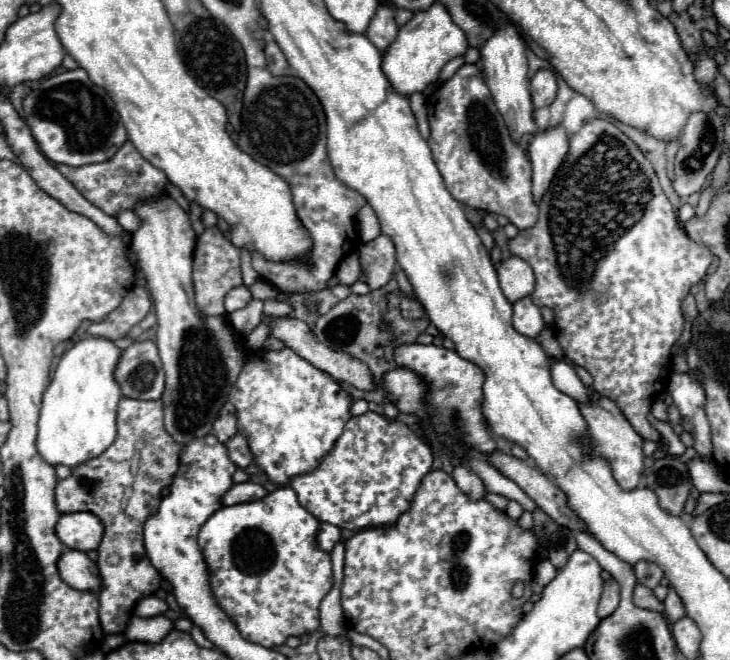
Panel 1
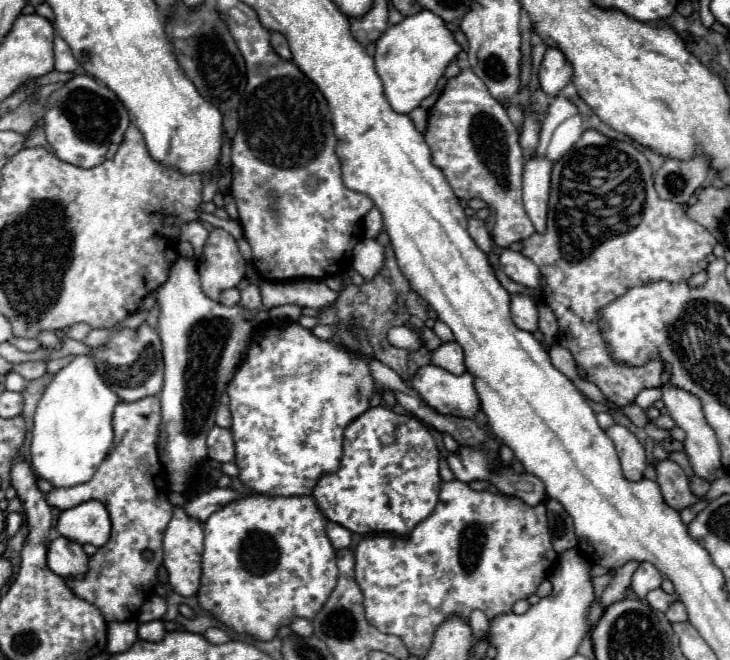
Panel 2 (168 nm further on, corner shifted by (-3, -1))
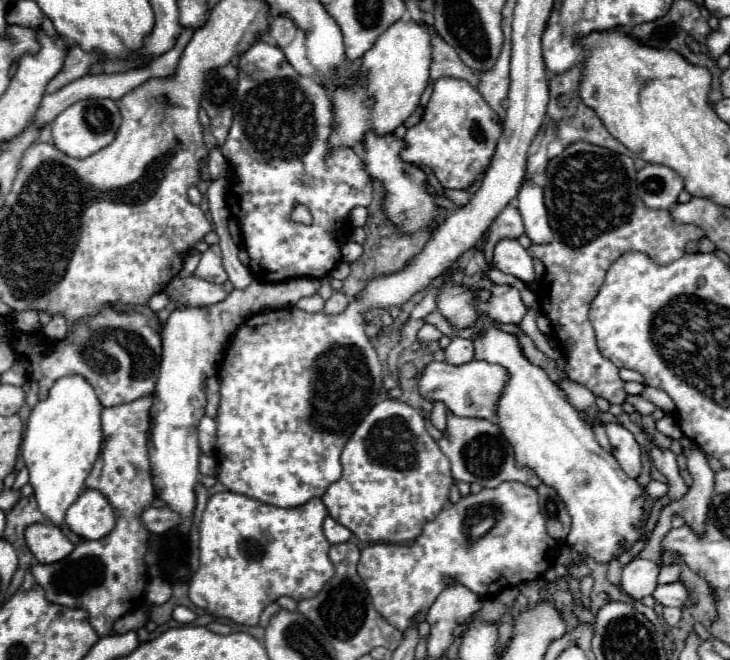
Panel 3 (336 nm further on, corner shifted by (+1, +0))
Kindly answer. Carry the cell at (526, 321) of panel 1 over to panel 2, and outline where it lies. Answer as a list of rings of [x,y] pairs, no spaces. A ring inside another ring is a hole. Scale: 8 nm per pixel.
[[[512,295],[512,321],[524,329],[524,331],[536,331],[538,329],[538,311],[536,303],[528,295]]]

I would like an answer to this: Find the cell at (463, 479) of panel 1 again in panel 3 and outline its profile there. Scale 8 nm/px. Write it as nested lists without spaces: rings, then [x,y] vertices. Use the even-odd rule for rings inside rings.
[[[448,412],[448,428],[438,444],[450,460],[454,480],[462,480],[468,484],[478,482],[484,488],[496,488],[506,480],[518,480],[532,488],[540,486],[540,478],[530,468],[516,468],[514,450],[494,422],[480,418],[460,418]]]

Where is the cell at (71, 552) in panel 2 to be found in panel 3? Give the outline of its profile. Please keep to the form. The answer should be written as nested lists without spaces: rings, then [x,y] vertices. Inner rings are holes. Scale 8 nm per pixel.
[[[34,524],[26,528],[26,542],[40,564],[60,562],[74,550],[74,544],[62,534],[62,530],[50,524]]]

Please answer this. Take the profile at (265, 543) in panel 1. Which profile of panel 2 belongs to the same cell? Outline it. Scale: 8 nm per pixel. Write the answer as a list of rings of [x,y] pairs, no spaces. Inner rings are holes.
[[[246,495],[230,501],[208,517],[204,529],[202,577],[198,589],[198,603],[210,611],[218,621],[236,633],[246,633],[262,641],[270,641],[280,625],[290,625],[294,617],[314,619],[316,611],[324,607],[328,595],[336,587],[338,567],[336,551],[326,535],[328,519],[320,511],[314,497],[268,497]]]

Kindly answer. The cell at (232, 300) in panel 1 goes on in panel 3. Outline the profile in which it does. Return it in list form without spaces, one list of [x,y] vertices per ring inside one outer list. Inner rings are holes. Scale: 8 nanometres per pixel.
[[[174,278],[168,288],[166,294],[180,306],[184,304],[192,304],[192,306],[208,306],[208,304],[216,304],[222,302],[228,294],[222,286],[212,284],[212,282],[204,282],[200,278]]]

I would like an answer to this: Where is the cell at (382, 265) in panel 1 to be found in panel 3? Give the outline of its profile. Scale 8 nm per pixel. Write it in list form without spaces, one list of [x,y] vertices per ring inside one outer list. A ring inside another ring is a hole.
[[[346,242],[346,244],[342,246],[342,258],[344,258],[344,262],[348,262],[348,264],[356,262],[356,258],[360,258],[360,254],[364,254],[364,248],[362,248],[362,244],[358,244],[358,242]]]

